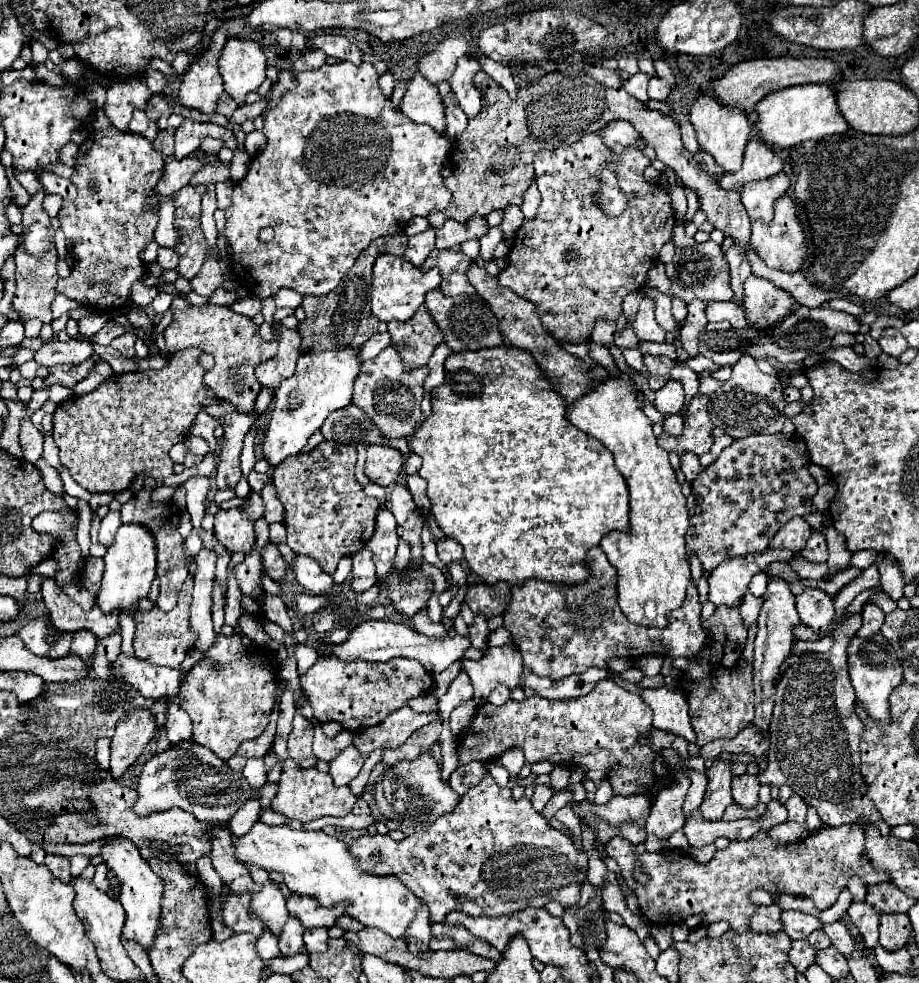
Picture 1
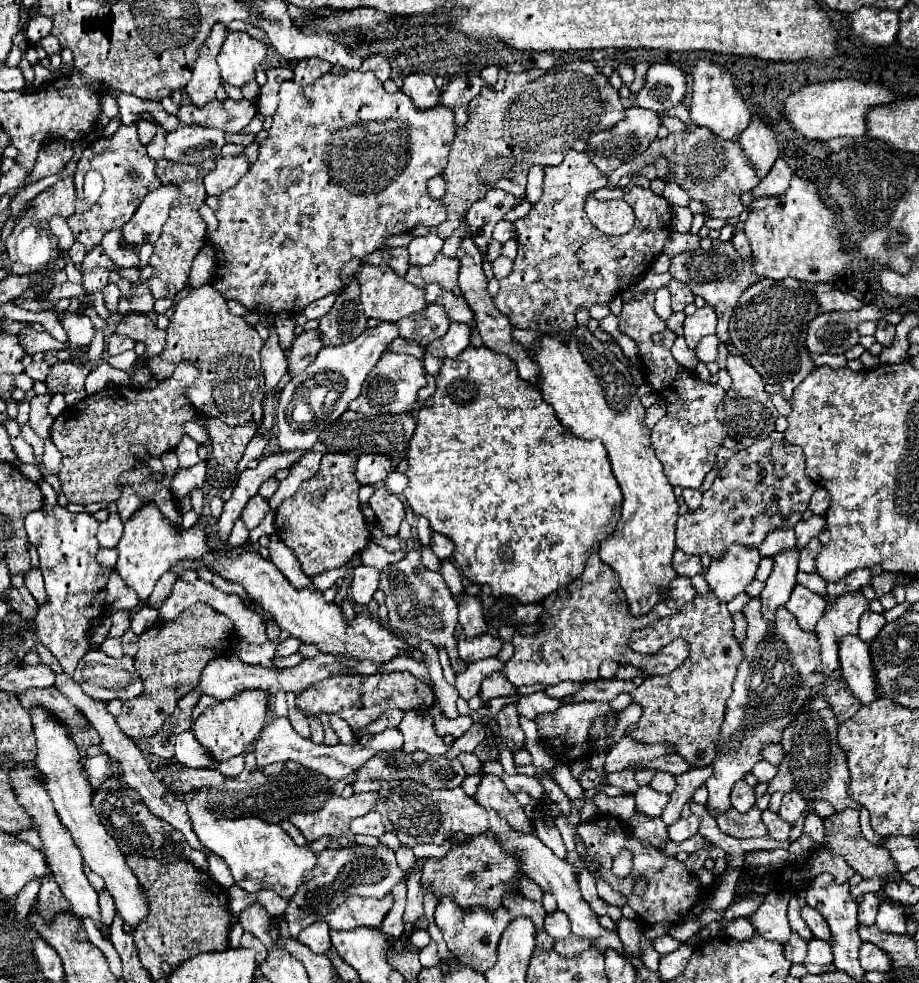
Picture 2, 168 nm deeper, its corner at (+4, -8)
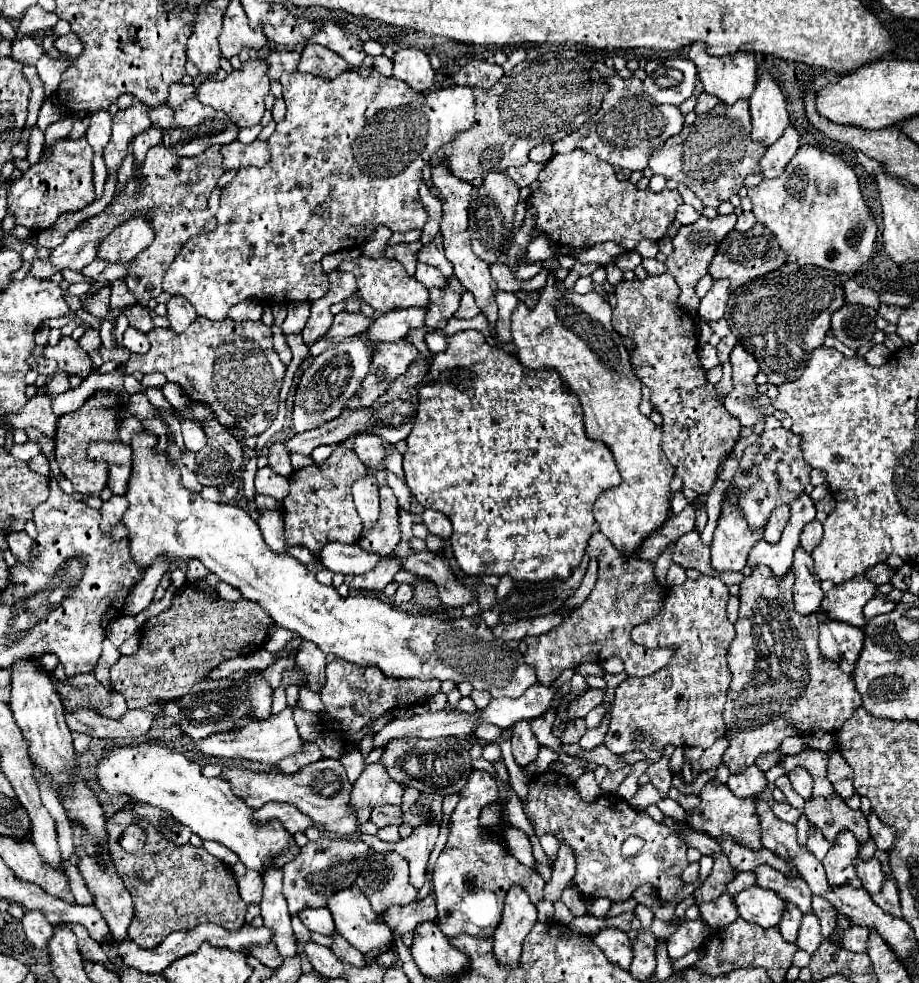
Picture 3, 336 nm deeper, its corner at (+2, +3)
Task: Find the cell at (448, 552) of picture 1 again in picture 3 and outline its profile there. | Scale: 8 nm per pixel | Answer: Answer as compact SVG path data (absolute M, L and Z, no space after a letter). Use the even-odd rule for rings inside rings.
M425 509L423 513L423 523L427 525L427 529L441 537L441 539L449 539L451 537L451 523L449 519L441 513L441 511L435 511L435 509Z

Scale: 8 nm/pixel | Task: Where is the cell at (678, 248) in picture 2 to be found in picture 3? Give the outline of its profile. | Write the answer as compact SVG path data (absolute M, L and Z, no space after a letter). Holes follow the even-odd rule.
M729 213L729 215L717 215L715 219L709 219L705 215L701 215L695 223L691 225L683 225L679 229L679 233L673 237L673 255L667 257L665 265L667 265L667 271L675 277L677 285L681 287L681 295L679 295L679 307L683 307L685 311L689 313L695 313L697 305L699 305L699 297L695 293L695 285L697 281L709 271L709 265L711 265L711 259L715 257L715 251L719 249L719 243L725 239L727 233L733 231L737 223L737 215L735 213Z

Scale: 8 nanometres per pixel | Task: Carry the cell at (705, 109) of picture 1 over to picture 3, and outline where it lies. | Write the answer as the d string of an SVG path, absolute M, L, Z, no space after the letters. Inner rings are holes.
M693 43L689 49L689 59L697 65L703 89L709 95L715 95L721 103L733 105L737 99L747 99L753 89L755 89L755 81L757 81L757 63L755 63L755 55L753 53L735 53L731 57L711 57L705 51L705 45L701 43Z

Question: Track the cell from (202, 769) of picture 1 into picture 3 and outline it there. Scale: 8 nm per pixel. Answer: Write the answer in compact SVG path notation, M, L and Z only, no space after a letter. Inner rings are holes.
M321 759L317 763L311 763L303 767L295 775L279 775L279 773L251 773L243 767L233 767L225 775L227 781L233 783L235 795L249 803L259 803L263 807L269 801L281 801L281 803L291 803L305 815L313 819L317 827L325 827L327 831L345 837L345 835L355 835L359 831L359 821L357 813L351 811L349 795L351 795L351 783L345 775L345 767L337 759Z

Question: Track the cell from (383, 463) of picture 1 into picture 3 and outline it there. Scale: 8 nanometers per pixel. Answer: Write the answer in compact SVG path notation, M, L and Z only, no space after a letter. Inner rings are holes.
M363 433L363 435L355 435L353 437L353 449L359 455L359 459L365 463L365 467L381 467L383 459L385 459L385 447L383 441L371 433Z

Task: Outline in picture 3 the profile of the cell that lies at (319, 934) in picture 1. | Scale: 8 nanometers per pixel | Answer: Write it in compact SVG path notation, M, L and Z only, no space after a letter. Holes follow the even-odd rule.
M321 907L321 909L303 909L299 913L299 919L301 923L313 931L313 933L321 933L321 935L331 935L335 931L335 925L333 925L333 917L329 913L327 907Z

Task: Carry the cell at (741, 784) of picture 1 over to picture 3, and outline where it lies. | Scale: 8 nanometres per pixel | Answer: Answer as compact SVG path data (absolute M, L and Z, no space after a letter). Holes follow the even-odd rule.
M751 765L743 773L731 775L729 781L727 781L727 787L737 797L757 797L767 787L767 779L765 779L765 773L759 767Z

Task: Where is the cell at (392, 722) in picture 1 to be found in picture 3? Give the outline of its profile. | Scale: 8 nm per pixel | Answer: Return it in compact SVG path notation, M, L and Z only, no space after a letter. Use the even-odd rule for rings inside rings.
M479 723L479 725L477 725L477 737L485 739L485 741L489 741L489 743L493 743L499 735L501 735L501 729L495 727L495 725L489 725L489 723Z

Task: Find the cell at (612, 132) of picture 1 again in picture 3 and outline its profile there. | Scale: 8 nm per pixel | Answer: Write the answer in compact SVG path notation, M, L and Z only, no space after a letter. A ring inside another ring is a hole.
M739 99L731 107L717 105L713 111L699 115L697 123L685 125L679 135L673 135L663 147L655 149L649 165L653 173L691 187L703 205L717 207L721 201L739 193L745 177L759 173L759 159L765 147L763 143L751 141L749 135L751 115L747 99Z

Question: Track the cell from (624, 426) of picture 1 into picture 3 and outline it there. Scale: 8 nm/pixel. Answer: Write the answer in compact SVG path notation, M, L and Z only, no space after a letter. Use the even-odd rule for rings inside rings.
M549 271L545 287L539 291L539 299L535 307L525 307L521 301L517 303L513 311L513 323L511 323L511 335L517 359L527 369L539 369L539 367L555 367L557 373L563 377L563 381L569 385L571 391L581 401L581 407L585 411L585 429L587 437L595 441L603 441L619 467L621 483L613 489L607 489L601 493L601 497L595 501L595 521L601 527L601 533L607 535L607 539L619 549L625 557L631 557L635 549L643 543L647 535L651 535L655 529L659 529L669 519L669 483L675 475L673 465L667 461L667 457L661 451L661 427L657 427L649 417L645 417L639 411L641 401L641 381L635 377L631 363L629 363L629 351L625 349L621 335L611 325L611 305L609 301L599 295L597 291L589 291L587 295L579 295L573 289L565 289Z

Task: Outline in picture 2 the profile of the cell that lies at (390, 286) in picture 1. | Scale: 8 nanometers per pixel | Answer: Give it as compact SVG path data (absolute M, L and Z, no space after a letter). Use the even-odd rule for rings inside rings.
M363 264L357 270L357 278L361 284L361 304L363 304L363 310L369 318L377 318L381 322L397 322L397 320L407 318L415 312L421 312L427 306L423 288L409 284L405 278L397 276L387 264L377 264L377 266Z

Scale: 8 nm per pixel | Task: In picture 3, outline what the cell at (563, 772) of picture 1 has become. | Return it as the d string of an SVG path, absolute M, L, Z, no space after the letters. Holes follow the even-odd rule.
M587 771L585 775L581 775L577 781L575 781L575 789L577 793L581 795L583 801L595 801L599 795L601 795L601 789L595 781L595 775L593 771Z

